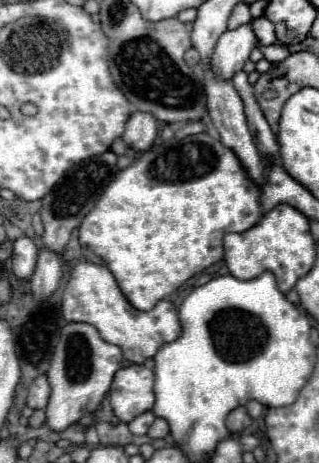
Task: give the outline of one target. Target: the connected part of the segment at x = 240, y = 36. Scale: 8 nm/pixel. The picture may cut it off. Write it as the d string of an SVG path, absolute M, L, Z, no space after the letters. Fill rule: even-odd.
M251 24L239 26L237 30L227 30L219 38L211 54L211 70L215 72L215 76L223 76L223 80L229 80L235 72L241 72L255 44L257 38L251 30Z

